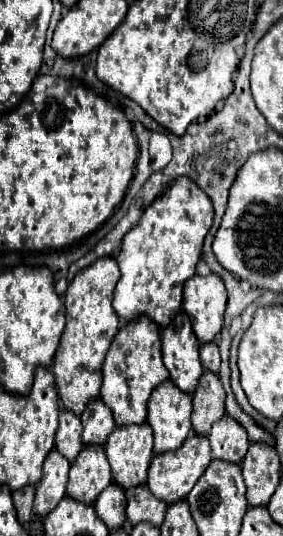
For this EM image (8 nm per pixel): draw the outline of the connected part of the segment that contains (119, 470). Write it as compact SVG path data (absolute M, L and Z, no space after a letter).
M123 425L113 429L105 443L115 485L129 489L145 483L153 459L153 429L143 425Z

